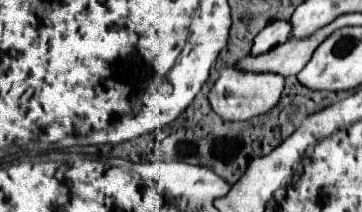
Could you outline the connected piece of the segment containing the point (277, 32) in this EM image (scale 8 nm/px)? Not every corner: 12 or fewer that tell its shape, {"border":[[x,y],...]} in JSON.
{"border":[[275,20],[257,34],[251,54],[287,42],[291,22]]}

